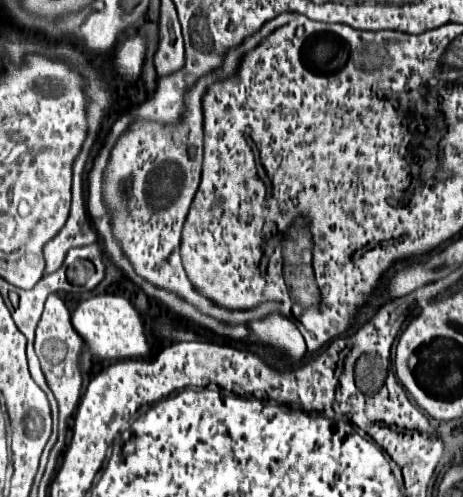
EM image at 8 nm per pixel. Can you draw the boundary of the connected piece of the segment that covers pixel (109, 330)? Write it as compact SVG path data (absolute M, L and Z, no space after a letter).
M100 294L82 301L72 313L72 325L84 339L84 345L98 361L144 359L150 355L150 343L138 309L117 294Z

